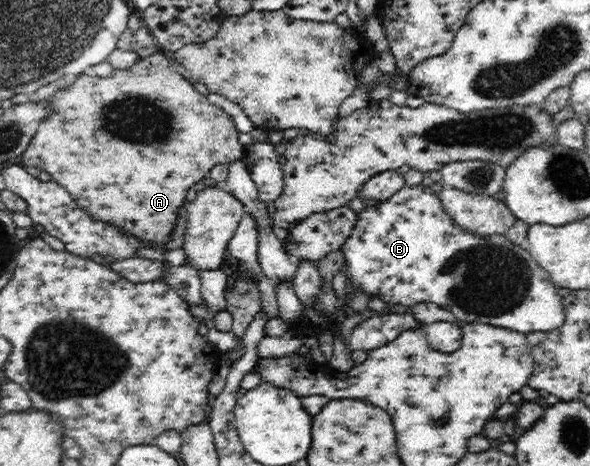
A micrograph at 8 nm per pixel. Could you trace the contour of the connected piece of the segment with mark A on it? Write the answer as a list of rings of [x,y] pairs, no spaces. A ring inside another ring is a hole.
[[[158,48],[152,54],[139,57],[129,68],[112,70],[112,74],[107,77],[99,77],[90,71],[79,73],[74,79],[71,79],[68,86],[58,88],[45,102],[50,112],[46,118],[42,118],[43,122],[40,122],[37,134],[34,134],[30,145],[20,156],[22,157],[21,165],[26,168],[35,167],[50,174],[51,180],[62,186],[70,194],[75,205],[84,209],[92,219],[118,227],[126,235],[140,239],[146,247],[164,249],[167,242],[171,241],[171,234],[177,225],[181,208],[187,205],[186,197],[190,188],[194,188],[203,178],[209,177],[210,170],[214,166],[220,164],[229,166],[232,162],[241,161],[243,158],[245,147],[238,141],[239,132],[235,128],[232,118],[220,107],[210,103],[207,96],[196,91],[188,78],[178,74],[173,67],[170,54]]]

